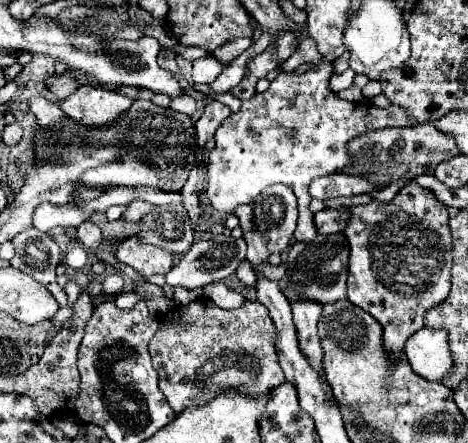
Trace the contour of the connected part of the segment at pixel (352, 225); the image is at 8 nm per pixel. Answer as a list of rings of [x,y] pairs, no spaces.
[[[407,182],[401,186],[391,202],[371,200],[361,206],[343,206],[351,216],[345,226],[345,236],[349,242],[349,278],[347,278],[347,298],[369,312],[383,328],[383,350],[397,362],[405,354],[407,338],[421,330],[425,312],[433,306],[443,304],[451,290],[451,228],[447,224],[449,212],[445,204],[435,200],[429,188],[417,182]]]

